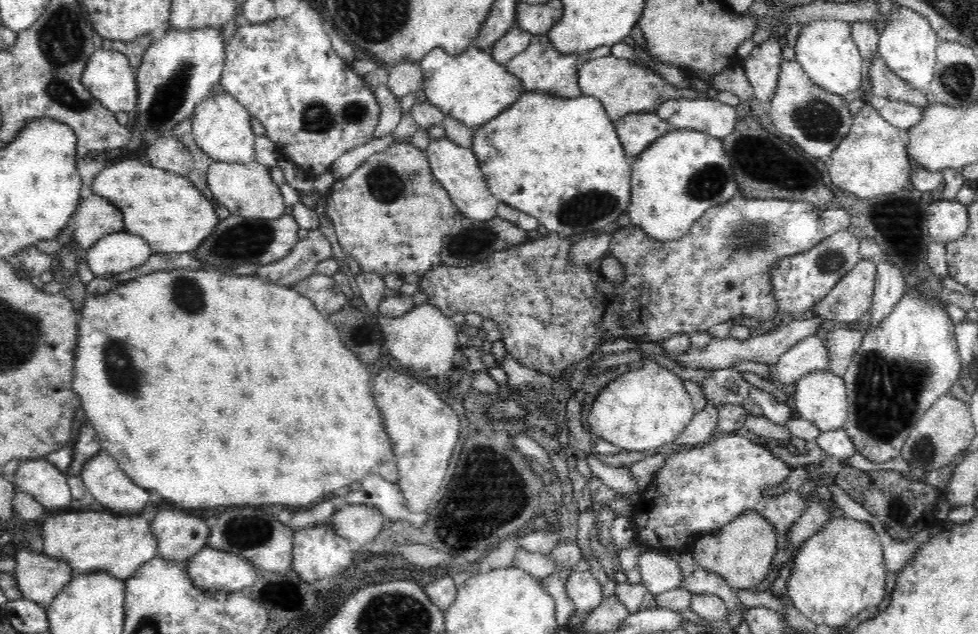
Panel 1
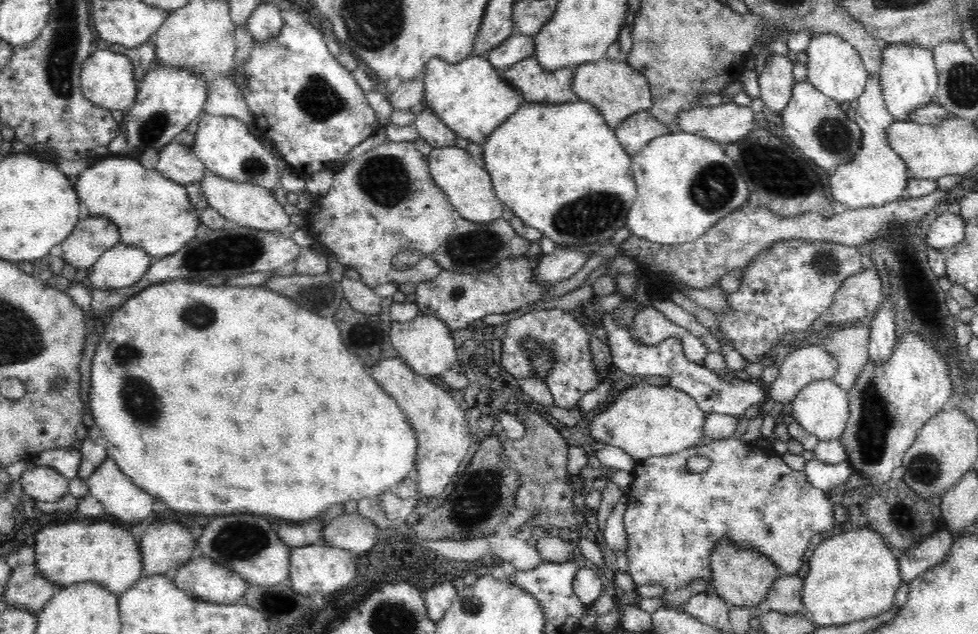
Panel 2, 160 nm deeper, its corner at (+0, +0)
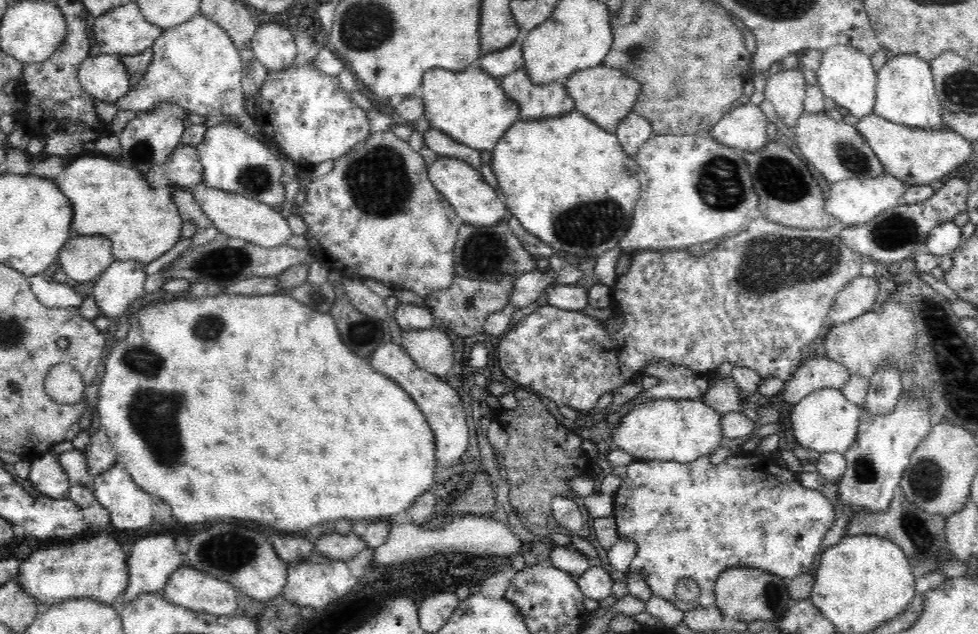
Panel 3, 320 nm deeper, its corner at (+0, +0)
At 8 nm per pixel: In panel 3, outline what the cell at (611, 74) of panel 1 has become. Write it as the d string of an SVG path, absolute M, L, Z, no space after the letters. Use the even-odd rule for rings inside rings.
M604 65L574 72L563 81L568 94L573 98L575 110L584 114L584 117L592 120L598 127L611 133L614 133L618 124L632 112L633 104L641 91L640 83L635 78L626 76L624 71L618 68Z

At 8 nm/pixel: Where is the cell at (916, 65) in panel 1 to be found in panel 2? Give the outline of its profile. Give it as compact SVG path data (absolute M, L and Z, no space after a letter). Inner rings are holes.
M887 44L883 50L883 63L879 70L877 84L882 87L886 107L894 121L907 122L911 115L926 104L934 102L939 83L938 71L932 48L920 48L915 44Z

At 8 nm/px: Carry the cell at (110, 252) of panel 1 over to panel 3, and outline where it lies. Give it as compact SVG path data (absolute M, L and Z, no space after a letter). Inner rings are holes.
M113 262L98 276L93 297L100 309L101 324L117 321L126 315L126 308L144 293L146 271L144 263Z

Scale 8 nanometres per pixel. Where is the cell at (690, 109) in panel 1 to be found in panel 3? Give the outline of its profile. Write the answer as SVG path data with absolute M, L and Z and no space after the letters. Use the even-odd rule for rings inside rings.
M743 100L715 125L710 137L729 148L760 152L769 144L768 122L759 105Z

